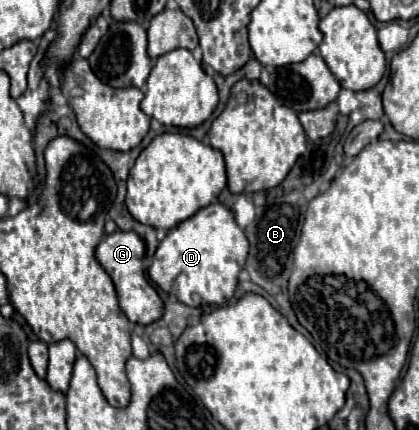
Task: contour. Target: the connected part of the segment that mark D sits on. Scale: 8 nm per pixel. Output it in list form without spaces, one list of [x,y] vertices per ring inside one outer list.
[[[211,203],[167,233],[153,255],[149,277],[165,293],[175,295],[189,307],[223,305],[235,293],[237,277],[245,267],[247,255],[249,241],[235,223],[233,213],[221,203]]]

